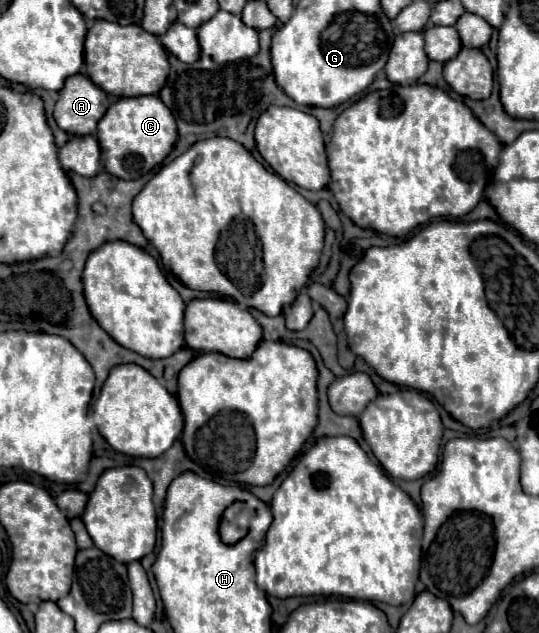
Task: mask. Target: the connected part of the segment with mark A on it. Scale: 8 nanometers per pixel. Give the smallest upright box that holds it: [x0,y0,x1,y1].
[55,76,109,136]

